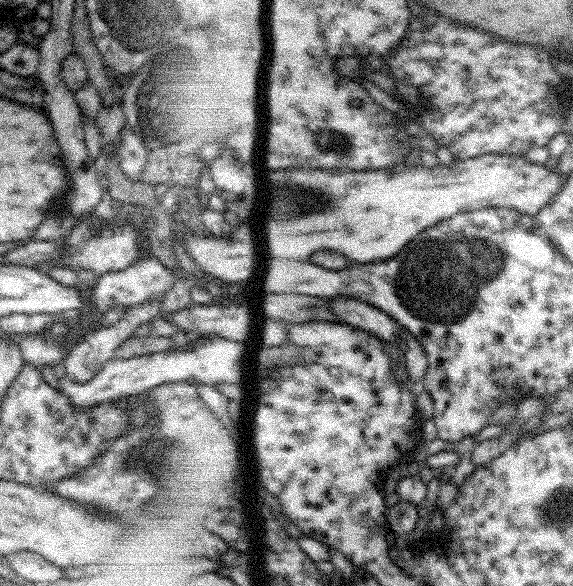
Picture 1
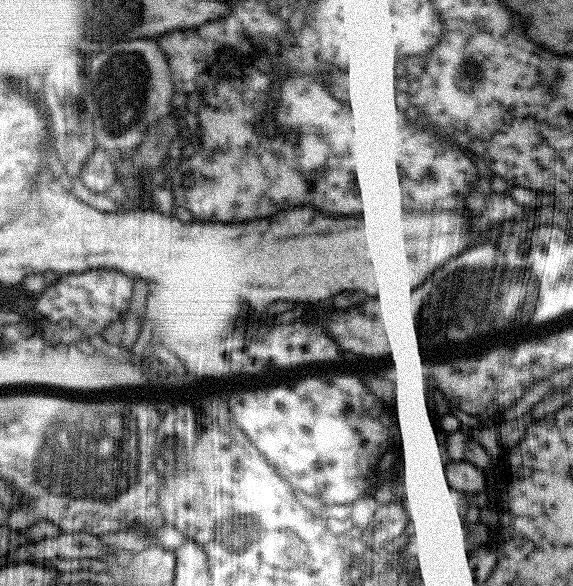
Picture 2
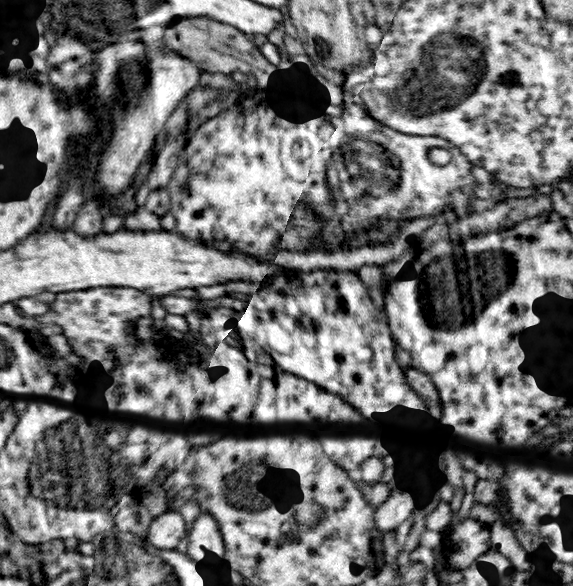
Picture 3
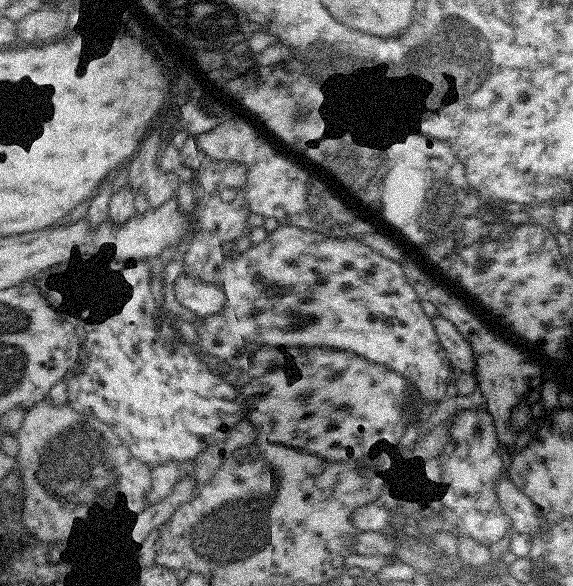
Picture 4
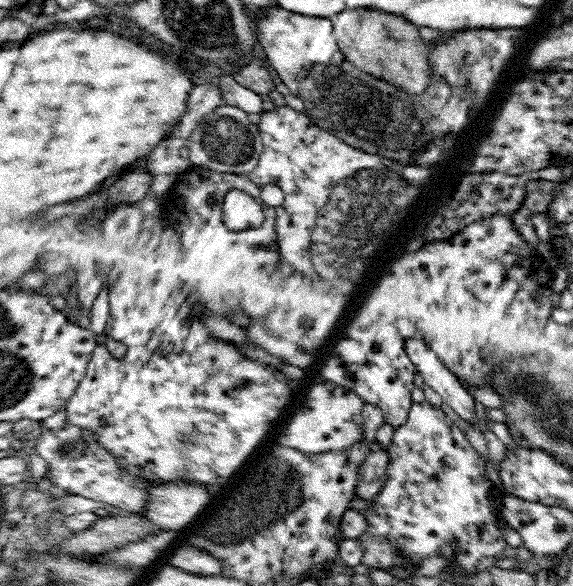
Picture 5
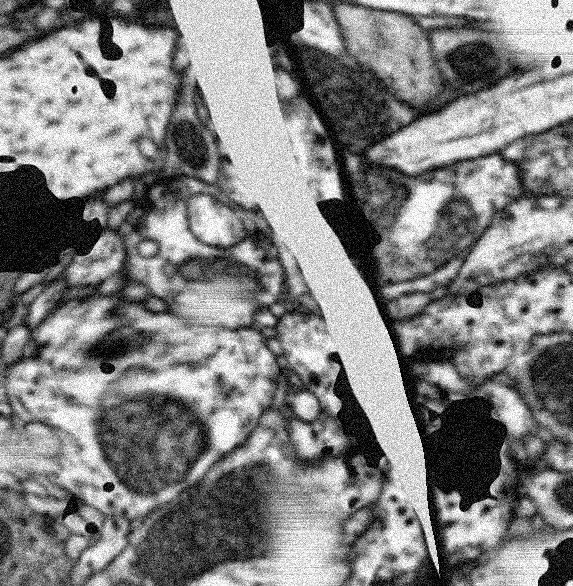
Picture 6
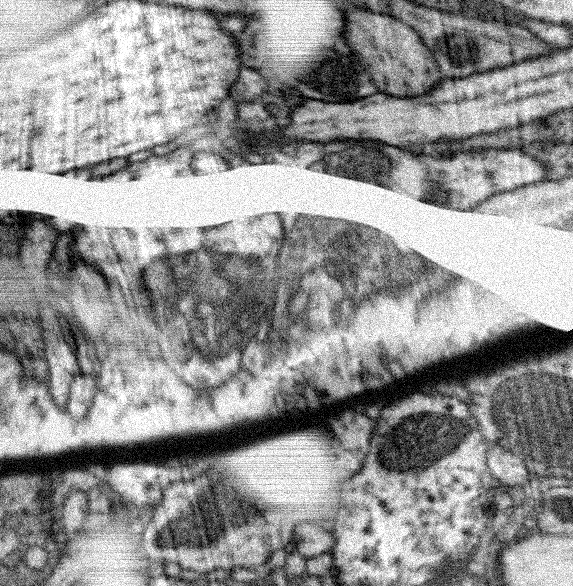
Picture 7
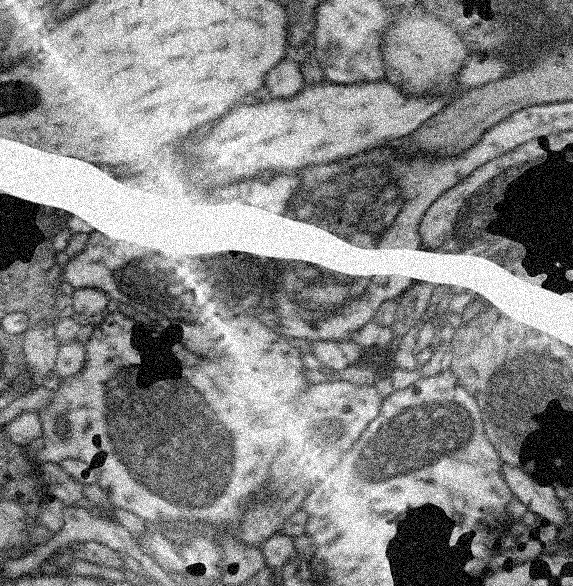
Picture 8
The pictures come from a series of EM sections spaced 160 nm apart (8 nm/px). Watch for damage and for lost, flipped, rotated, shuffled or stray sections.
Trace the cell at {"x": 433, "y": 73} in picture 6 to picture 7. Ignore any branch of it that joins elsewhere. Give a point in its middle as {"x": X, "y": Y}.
{"x": 403, "y": 68}

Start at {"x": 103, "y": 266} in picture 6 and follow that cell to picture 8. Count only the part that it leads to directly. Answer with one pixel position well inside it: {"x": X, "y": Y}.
{"x": 89, "y": 301}

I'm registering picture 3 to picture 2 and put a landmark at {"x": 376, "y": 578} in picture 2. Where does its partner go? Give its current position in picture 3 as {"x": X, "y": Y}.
{"x": 404, "y": 552}

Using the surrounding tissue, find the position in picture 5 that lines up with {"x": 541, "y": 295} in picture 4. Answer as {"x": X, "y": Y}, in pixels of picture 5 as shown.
{"x": 510, "y": 275}

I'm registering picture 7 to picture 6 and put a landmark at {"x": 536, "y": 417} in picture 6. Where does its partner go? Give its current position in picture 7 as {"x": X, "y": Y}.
{"x": 508, "y": 447}

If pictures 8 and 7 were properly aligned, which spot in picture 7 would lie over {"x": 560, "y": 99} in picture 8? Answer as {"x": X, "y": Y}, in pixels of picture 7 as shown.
{"x": 535, "y": 150}

